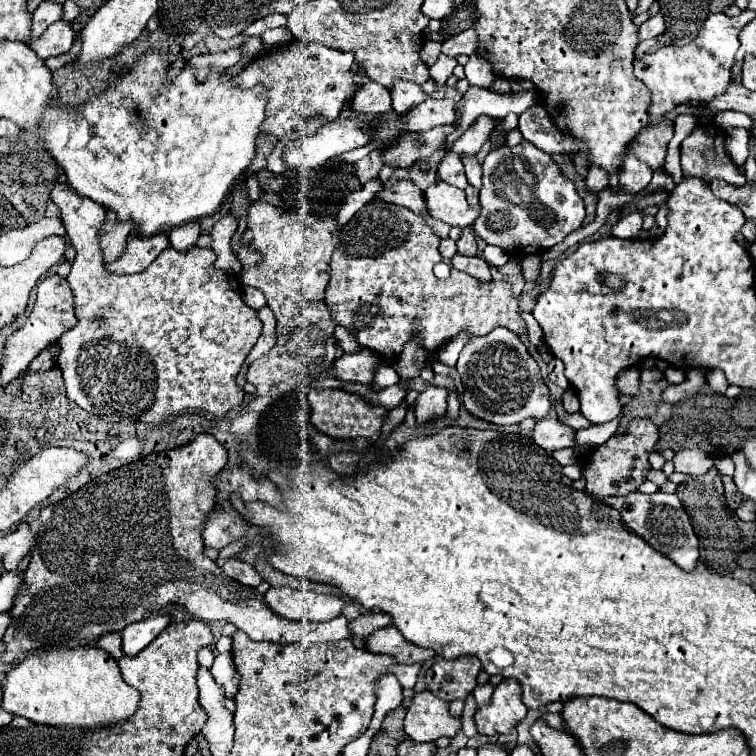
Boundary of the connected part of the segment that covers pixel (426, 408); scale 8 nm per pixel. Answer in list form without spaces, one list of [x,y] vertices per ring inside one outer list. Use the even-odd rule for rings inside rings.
[[[430,386],[424,394],[420,394],[416,402],[416,422],[418,426],[434,424],[436,418],[442,418],[446,414],[446,396],[448,392],[444,388]]]

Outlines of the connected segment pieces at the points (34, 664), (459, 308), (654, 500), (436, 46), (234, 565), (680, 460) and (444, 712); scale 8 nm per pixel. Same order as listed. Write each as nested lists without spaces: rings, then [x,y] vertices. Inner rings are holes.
[[[78,646],[78,648],[62,648],[62,650],[50,650],[50,652],[32,652],[28,654],[20,664],[16,664],[6,674],[4,684],[4,700],[2,708],[14,716],[24,716],[34,724],[44,726],[62,726],[62,728],[108,728],[118,726],[122,722],[128,722],[140,702],[140,692],[128,686],[118,670],[116,660],[110,654],[104,654],[104,650],[96,650],[90,646]]]
[[[378,198],[362,206],[342,228],[340,246],[334,250],[330,260],[332,278],[326,288],[324,302],[332,314],[332,320],[346,328],[362,348],[376,352],[388,362],[394,362],[402,354],[404,346],[412,340],[420,340],[422,348],[434,356],[460,332],[468,332],[470,336],[484,336],[492,328],[504,326],[518,336],[526,336],[528,332],[520,312],[520,300],[514,296],[508,282],[478,282],[460,270],[450,270],[450,276],[446,280],[434,276],[432,268],[438,262],[446,262],[446,258],[438,252],[438,244],[440,238],[432,232],[420,214],[404,206],[380,202]]]
[[[630,492],[626,496],[608,496],[604,500],[604,504],[620,512],[620,518],[622,518],[626,530],[630,530],[632,534],[644,538],[644,542],[648,542],[660,554],[668,556],[680,568],[694,570],[694,566],[696,566],[696,562],[700,558],[698,538],[696,538],[696,534],[692,530],[690,518],[688,518],[688,514],[686,514],[686,510],[684,510],[684,506],[682,506],[682,502],[678,500],[676,494]]]
[[[426,40],[420,51],[422,61],[425,65],[430,68],[436,61],[437,57],[441,53],[441,42],[436,42],[433,40]]]
[[[238,558],[226,560],[226,562],[222,564],[222,570],[224,570],[226,576],[234,578],[236,582],[240,582],[240,584],[244,584],[244,586],[256,588],[256,586],[262,582],[262,578],[258,576],[258,572],[256,572],[250,564],[246,564],[246,562],[238,560]]]
[[[692,448],[692,450],[680,450],[676,452],[676,456],[672,458],[674,462],[674,470],[676,472],[684,472],[684,474],[704,474],[714,466],[714,458],[708,456],[706,452]]]
[[[423,691],[415,694],[413,702],[408,708],[408,718],[404,718],[404,730],[408,734],[408,738],[412,738],[414,742],[434,742],[440,736],[448,736],[454,738],[456,732],[462,728],[462,720],[450,714],[449,703],[434,696],[430,691]]]

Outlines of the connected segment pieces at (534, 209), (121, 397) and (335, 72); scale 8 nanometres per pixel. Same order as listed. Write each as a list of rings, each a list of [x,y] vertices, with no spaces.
[[[522,140],[518,146],[500,146],[500,150],[490,150],[482,162],[482,170],[484,186],[480,190],[480,216],[474,222],[474,230],[488,244],[502,248],[510,256],[528,256],[552,248],[582,226],[586,216],[584,200],[576,192],[574,182],[560,172],[550,154],[538,150],[534,144]]]
[[[56,184],[50,198],[58,204],[66,232],[76,248],[68,282],[74,294],[78,324],[54,342],[54,346],[60,346],[56,366],[64,374],[68,398],[80,408],[120,426],[118,436],[136,436],[134,426],[138,422],[164,422],[184,410],[206,410],[224,416],[238,406],[244,398],[244,390],[236,384],[234,376],[262,332],[262,322],[256,312],[242,300],[238,278],[216,270],[212,266],[216,254],[210,248],[198,246],[186,252],[178,252],[170,246],[140,274],[108,272],[98,238],[106,210],[90,198],[80,198],[68,190],[66,184]]]
[[[292,40],[250,60],[232,82],[240,88],[254,88],[262,82],[268,104],[266,118],[260,124],[260,134],[276,138],[276,142],[282,142],[284,138],[298,140],[314,136],[322,124],[334,122],[342,112],[342,104],[350,102],[370,80],[360,70],[354,70],[356,64],[352,52],[340,52],[318,42]]]

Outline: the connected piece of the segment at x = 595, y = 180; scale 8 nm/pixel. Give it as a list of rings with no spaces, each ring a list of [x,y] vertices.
[[[591,166],[585,181],[587,190],[597,193],[608,187],[609,176],[603,169],[597,166]]]

